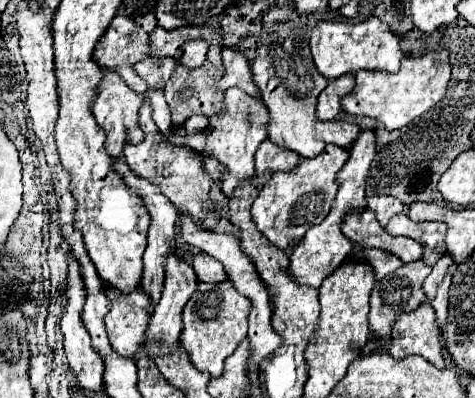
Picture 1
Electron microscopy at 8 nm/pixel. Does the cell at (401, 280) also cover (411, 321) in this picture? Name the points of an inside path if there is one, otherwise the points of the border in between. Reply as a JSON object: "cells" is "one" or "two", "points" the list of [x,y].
{"cells":"two","points":[[386,346],[390,341],[391,328],[393,328],[397,321],[398,313],[412,312],[426,301]]}

